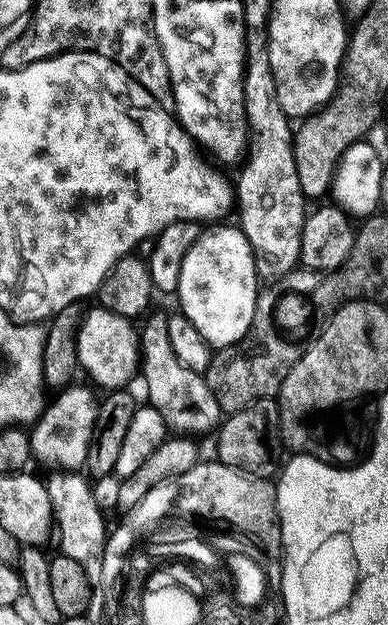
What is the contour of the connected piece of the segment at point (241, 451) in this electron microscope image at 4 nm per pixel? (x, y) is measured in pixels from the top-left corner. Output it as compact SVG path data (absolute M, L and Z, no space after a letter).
M263 397L236 413L227 414L221 420L215 437L215 460L240 473L249 473L251 477L271 478L277 472L280 453L282 454L279 404L273 398Z

